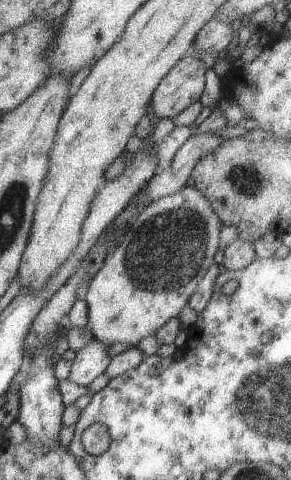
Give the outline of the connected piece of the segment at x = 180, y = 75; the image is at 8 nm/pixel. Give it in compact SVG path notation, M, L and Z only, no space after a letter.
M186 54L160 81L151 98L152 110L159 119L176 116L201 100L206 84L206 67L202 60Z

